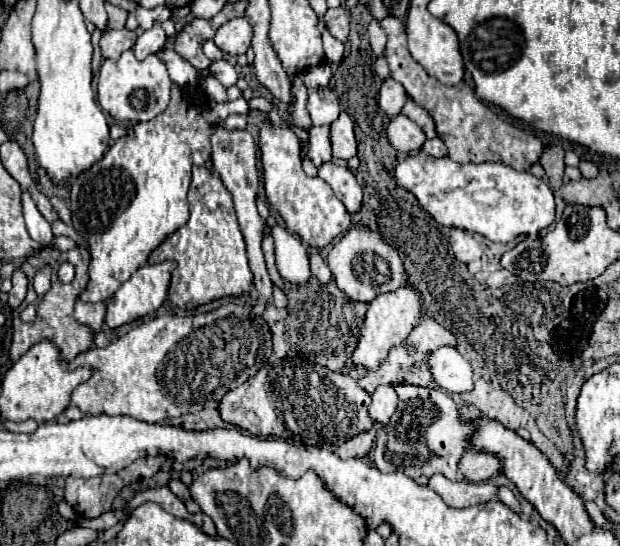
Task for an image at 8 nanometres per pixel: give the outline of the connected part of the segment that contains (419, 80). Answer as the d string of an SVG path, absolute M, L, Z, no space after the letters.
M386 17L380 21L382 29L388 35L388 45L384 51L384 57L390 65L390 75L394 81L402 83L406 93L422 105L434 119L438 137L448 147L448 157L456 163L484 163L484 161L498 161L508 167L514 167L518 171L530 171L534 163L540 161L544 145L536 135L526 133L524 129L518 129L490 111L490 107L476 97L474 89L460 81L458 85L442 85L438 79L430 77L420 63L416 63L408 51L406 43L406 25L396 17Z

